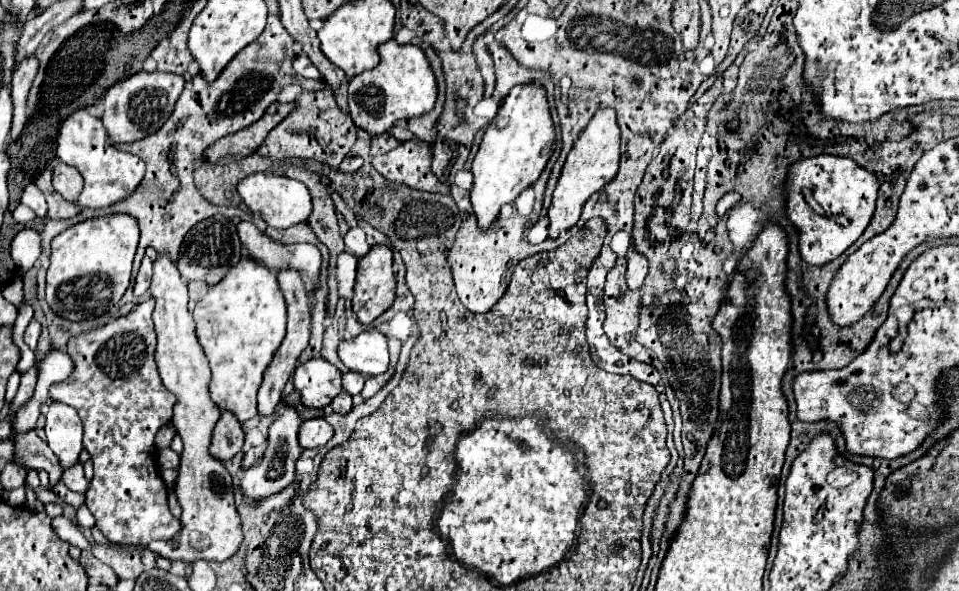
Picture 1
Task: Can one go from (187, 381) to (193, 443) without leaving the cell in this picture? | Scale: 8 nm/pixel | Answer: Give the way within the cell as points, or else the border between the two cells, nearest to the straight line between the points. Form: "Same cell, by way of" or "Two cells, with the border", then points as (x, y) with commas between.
Same cell, by way of (196, 412)

